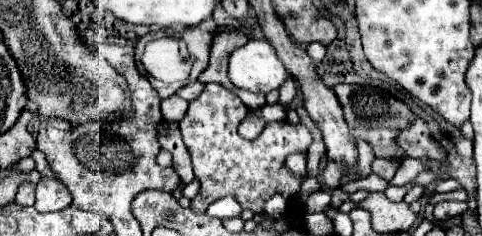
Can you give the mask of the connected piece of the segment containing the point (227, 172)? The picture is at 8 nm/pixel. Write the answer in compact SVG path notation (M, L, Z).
M205 84L199 98L189 102L185 118L179 122L183 142L193 158L195 178L201 182L199 194L191 200L191 210L203 214L211 202L221 196L233 194L243 208L263 212L263 202L277 192L289 200L291 216L301 218L297 194L304 178L293 175L285 168L285 158L293 152L307 150L313 142L309 130L303 124L269 122L257 140L243 140L237 134L239 122L247 116L245 104L221 84Z

